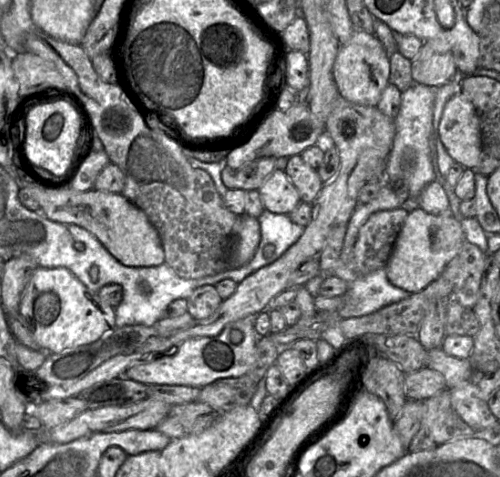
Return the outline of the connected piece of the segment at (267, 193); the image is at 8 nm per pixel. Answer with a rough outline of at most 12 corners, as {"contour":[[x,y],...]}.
{"contour":[[281,169],[258,192],[264,209],[288,215],[301,203]]}

